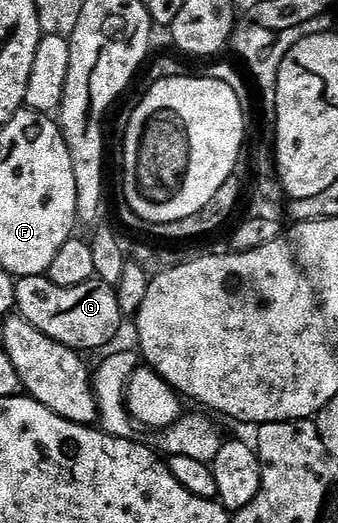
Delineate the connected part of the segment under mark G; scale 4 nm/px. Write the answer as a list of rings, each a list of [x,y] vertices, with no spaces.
[[[42,274],[16,278],[16,310],[19,317],[38,328],[38,332],[77,352],[100,350],[110,345],[122,324],[116,287],[98,277],[73,286],[59,286]]]

